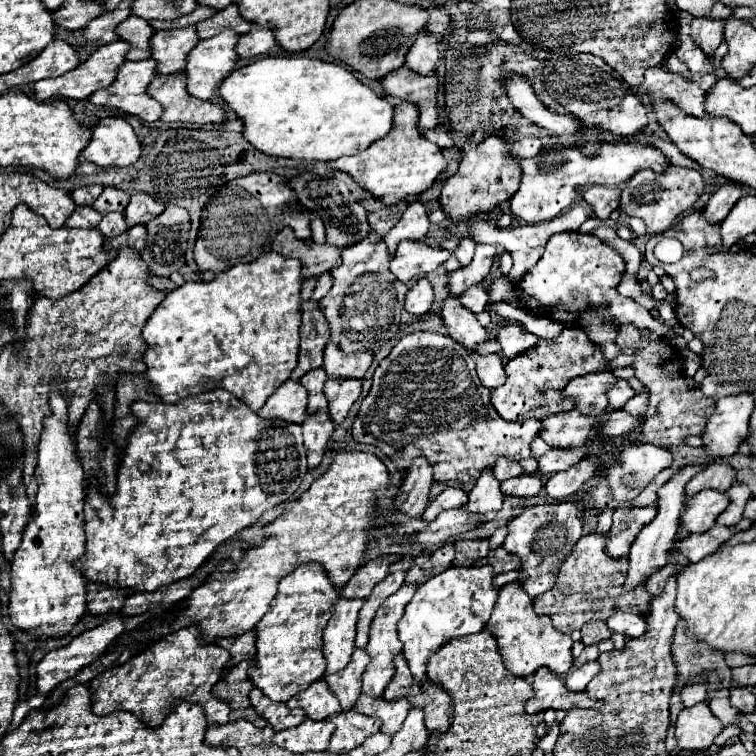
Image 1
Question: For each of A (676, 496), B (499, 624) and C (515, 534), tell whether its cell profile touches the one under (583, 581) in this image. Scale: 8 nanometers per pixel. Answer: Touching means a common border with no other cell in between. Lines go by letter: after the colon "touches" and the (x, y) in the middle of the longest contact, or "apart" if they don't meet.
A: touches (626, 578)
B: touches (550, 619)
C: touches (560, 567)

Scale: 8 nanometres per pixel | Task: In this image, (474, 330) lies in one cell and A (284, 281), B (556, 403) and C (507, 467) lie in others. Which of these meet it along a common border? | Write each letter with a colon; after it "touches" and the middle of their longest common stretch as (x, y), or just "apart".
A: apart
B: apart
C: apart

